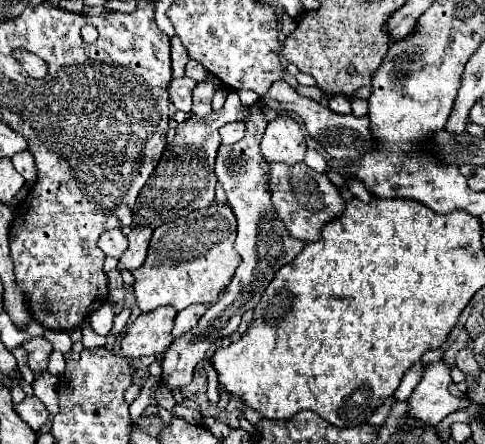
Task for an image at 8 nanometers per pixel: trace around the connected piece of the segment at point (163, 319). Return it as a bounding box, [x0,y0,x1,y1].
[121,307,177,359]

